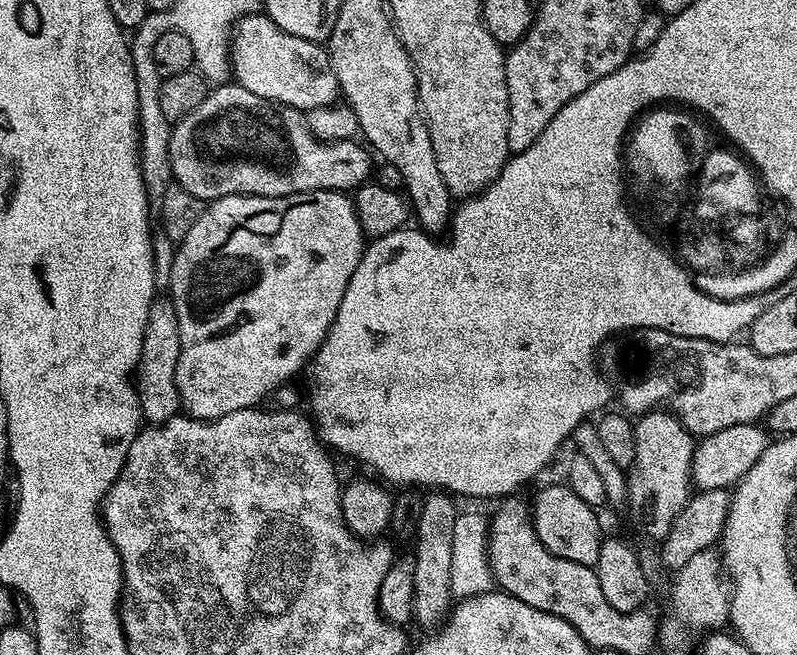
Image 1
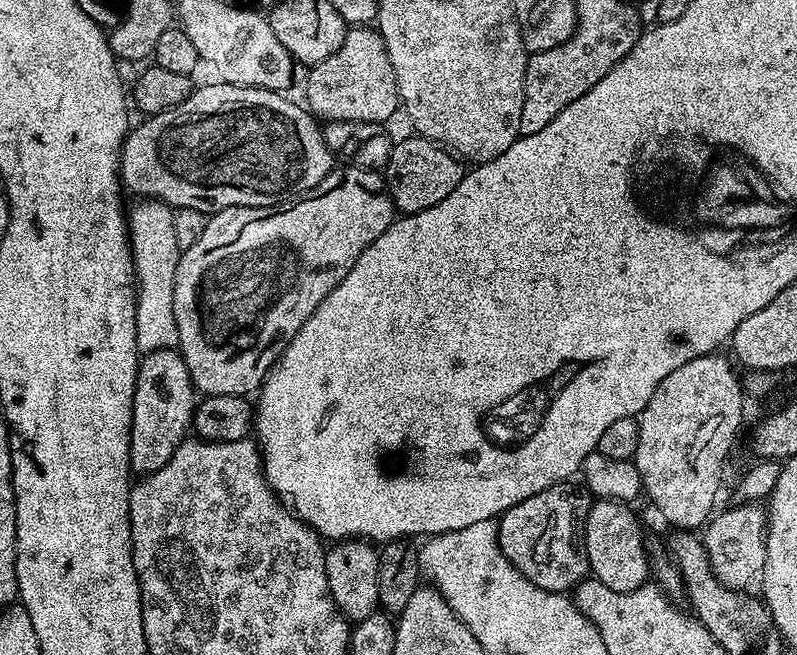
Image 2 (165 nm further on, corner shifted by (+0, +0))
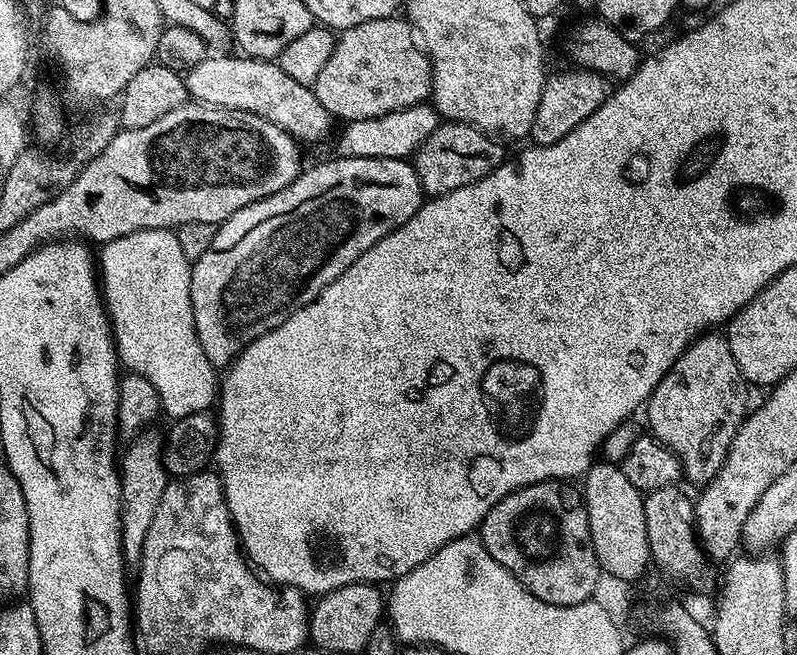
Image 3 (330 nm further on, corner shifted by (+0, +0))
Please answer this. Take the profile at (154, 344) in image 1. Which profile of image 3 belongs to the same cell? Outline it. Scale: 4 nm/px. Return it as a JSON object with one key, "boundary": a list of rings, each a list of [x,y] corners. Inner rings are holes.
{"boundary":[[[145,430],[131,441],[128,450],[123,451],[118,462],[120,473],[120,517],[122,518],[122,550],[124,551],[124,563],[128,566],[139,565],[140,554],[144,549],[146,534],[154,522],[154,514],[158,514],[158,502],[162,502],[162,494],[166,494],[166,486],[170,479],[168,471],[164,469],[164,441],[165,437],[160,436],[153,430]]]}

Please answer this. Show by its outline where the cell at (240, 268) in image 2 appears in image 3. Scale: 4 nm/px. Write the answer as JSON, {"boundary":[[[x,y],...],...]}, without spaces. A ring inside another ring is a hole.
{"boundary":[[[337,155],[335,159],[324,160],[321,164],[314,165],[313,168],[305,167],[301,171],[300,177],[294,182],[290,182],[290,186],[286,186],[286,190],[278,190],[278,194],[274,194],[270,198],[262,198],[250,206],[242,206],[242,210],[230,214],[230,218],[226,218],[218,225],[214,234],[214,242],[210,242],[210,250],[206,250],[206,254],[202,254],[202,258],[198,258],[192,264],[190,306],[194,310],[194,330],[198,334],[198,342],[202,344],[206,358],[212,364],[231,365],[250,341],[282,326],[282,322],[286,322],[286,318],[290,318],[295,312],[302,310],[302,306],[314,302],[314,298],[318,298],[318,294],[322,294],[322,290],[326,290],[326,286],[330,286],[330,282],[334,282],[334,278],[338,278],[338,274],[342,274],[342,270],[347,270],[351,264],[358,262],[358,258],[366,250],[370,250],[370,246],[374,246],[374,242],[386,238],[386,234],[390,234],[398,226],[402,226],[402,222],[414,218],[414,214],[426,199],[422,186],[418,182],[416,165],[407,159],[358,158],[357,156],[341,155]]]}

